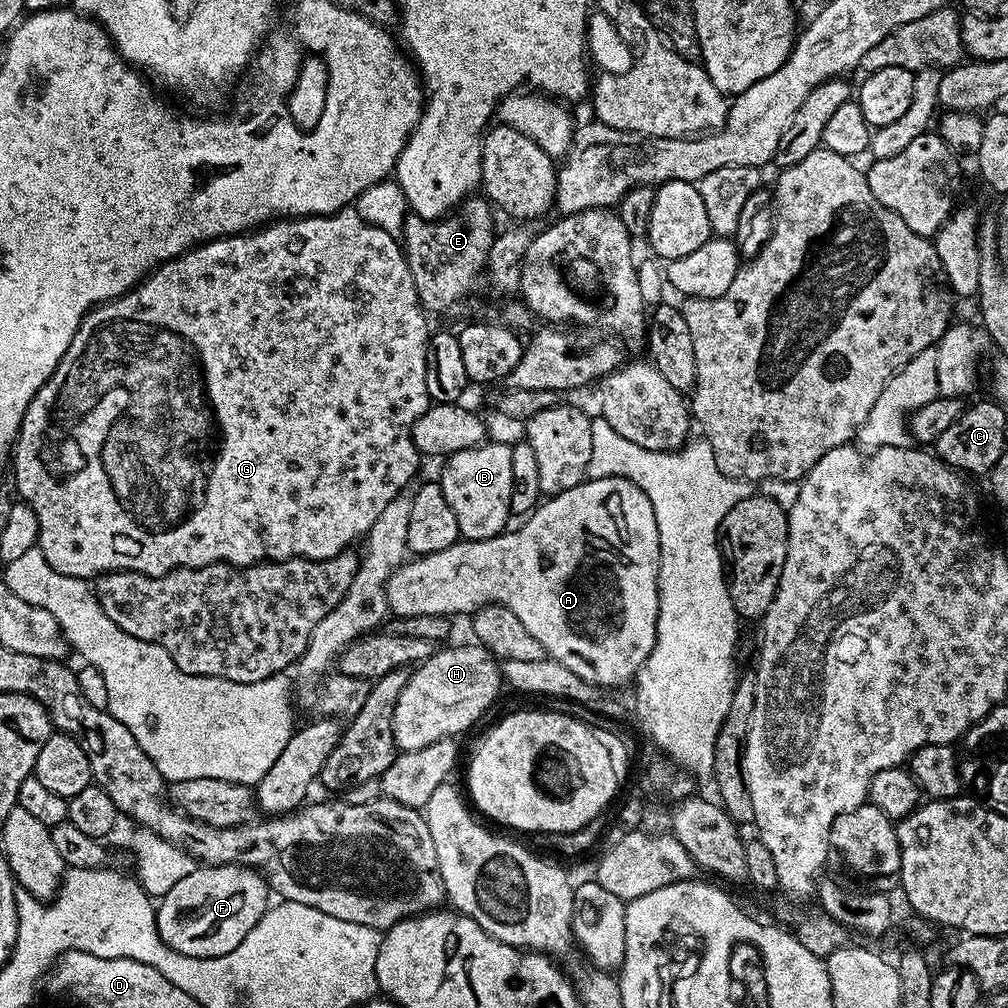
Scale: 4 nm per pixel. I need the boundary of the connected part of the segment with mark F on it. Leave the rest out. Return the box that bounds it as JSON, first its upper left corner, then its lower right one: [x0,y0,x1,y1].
[156,864,270,960]

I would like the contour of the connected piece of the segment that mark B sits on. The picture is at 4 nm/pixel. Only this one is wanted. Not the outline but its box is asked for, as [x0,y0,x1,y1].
[438,442,512,540]

